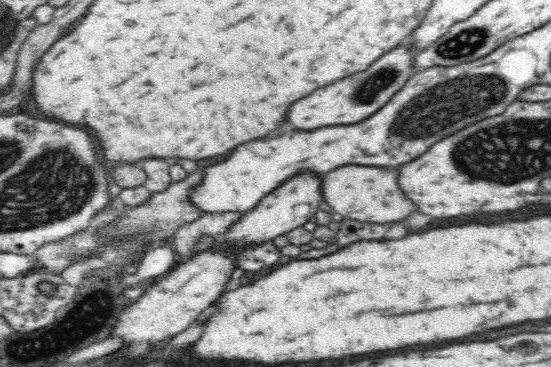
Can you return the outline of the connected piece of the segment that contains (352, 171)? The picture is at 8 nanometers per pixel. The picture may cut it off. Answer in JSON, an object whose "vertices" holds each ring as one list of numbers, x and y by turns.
{"vertices":[[348,165,340,167,332,173,326,173,319,185,323,199,331,207,332,213,340,213,342,217,368,221,368,223,390,223,402,221,406,215,414,213,416,207,400,193,396,187,396,173,388,173,384,169]]}

